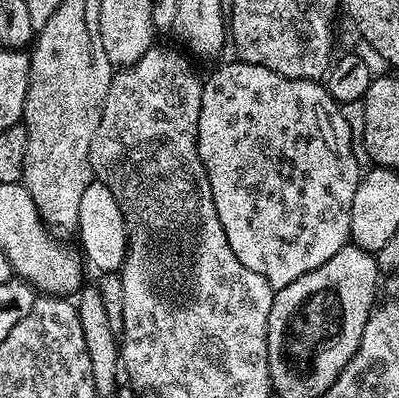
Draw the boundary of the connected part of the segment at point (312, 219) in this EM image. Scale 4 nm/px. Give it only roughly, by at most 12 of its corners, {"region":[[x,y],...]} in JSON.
{"region":[[234,60],[195,142],[276,290],[350,242],[361,168],[318,80]]}

